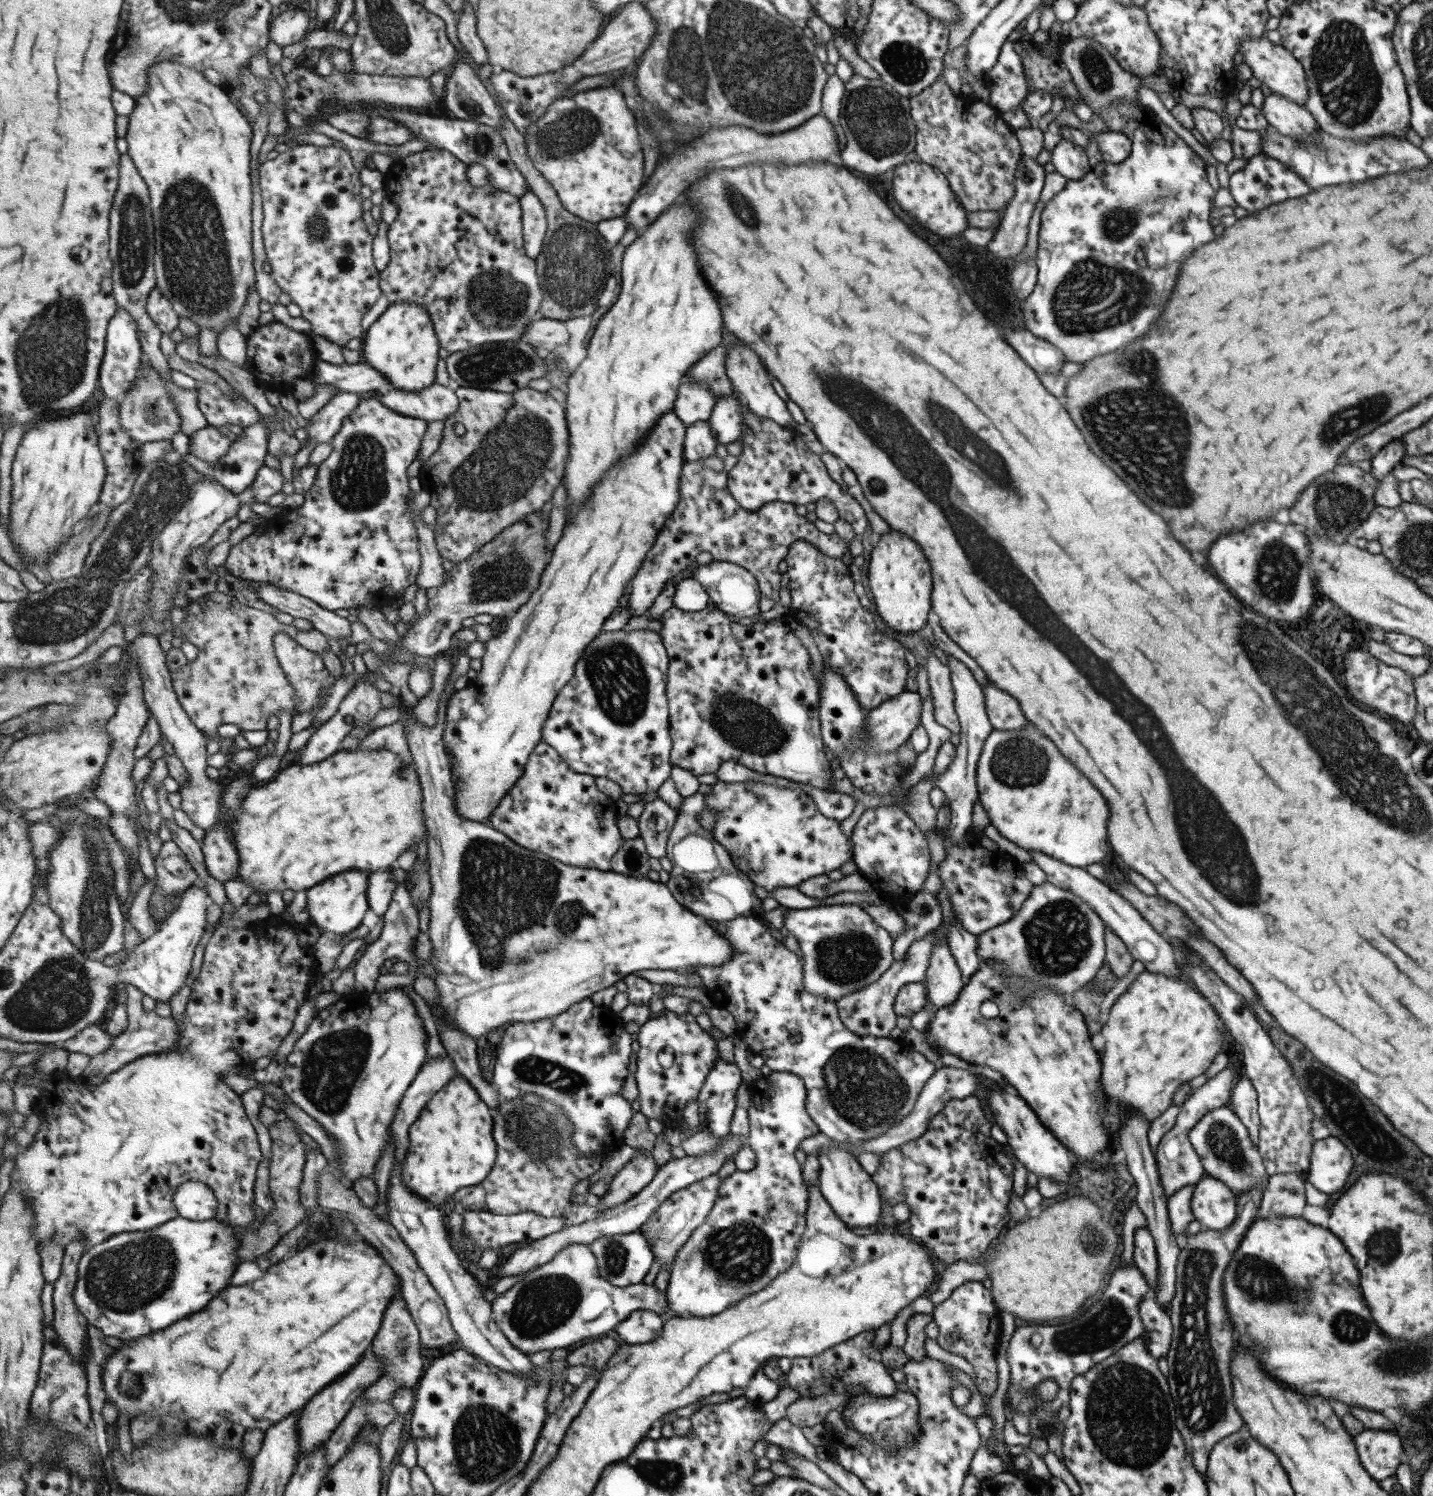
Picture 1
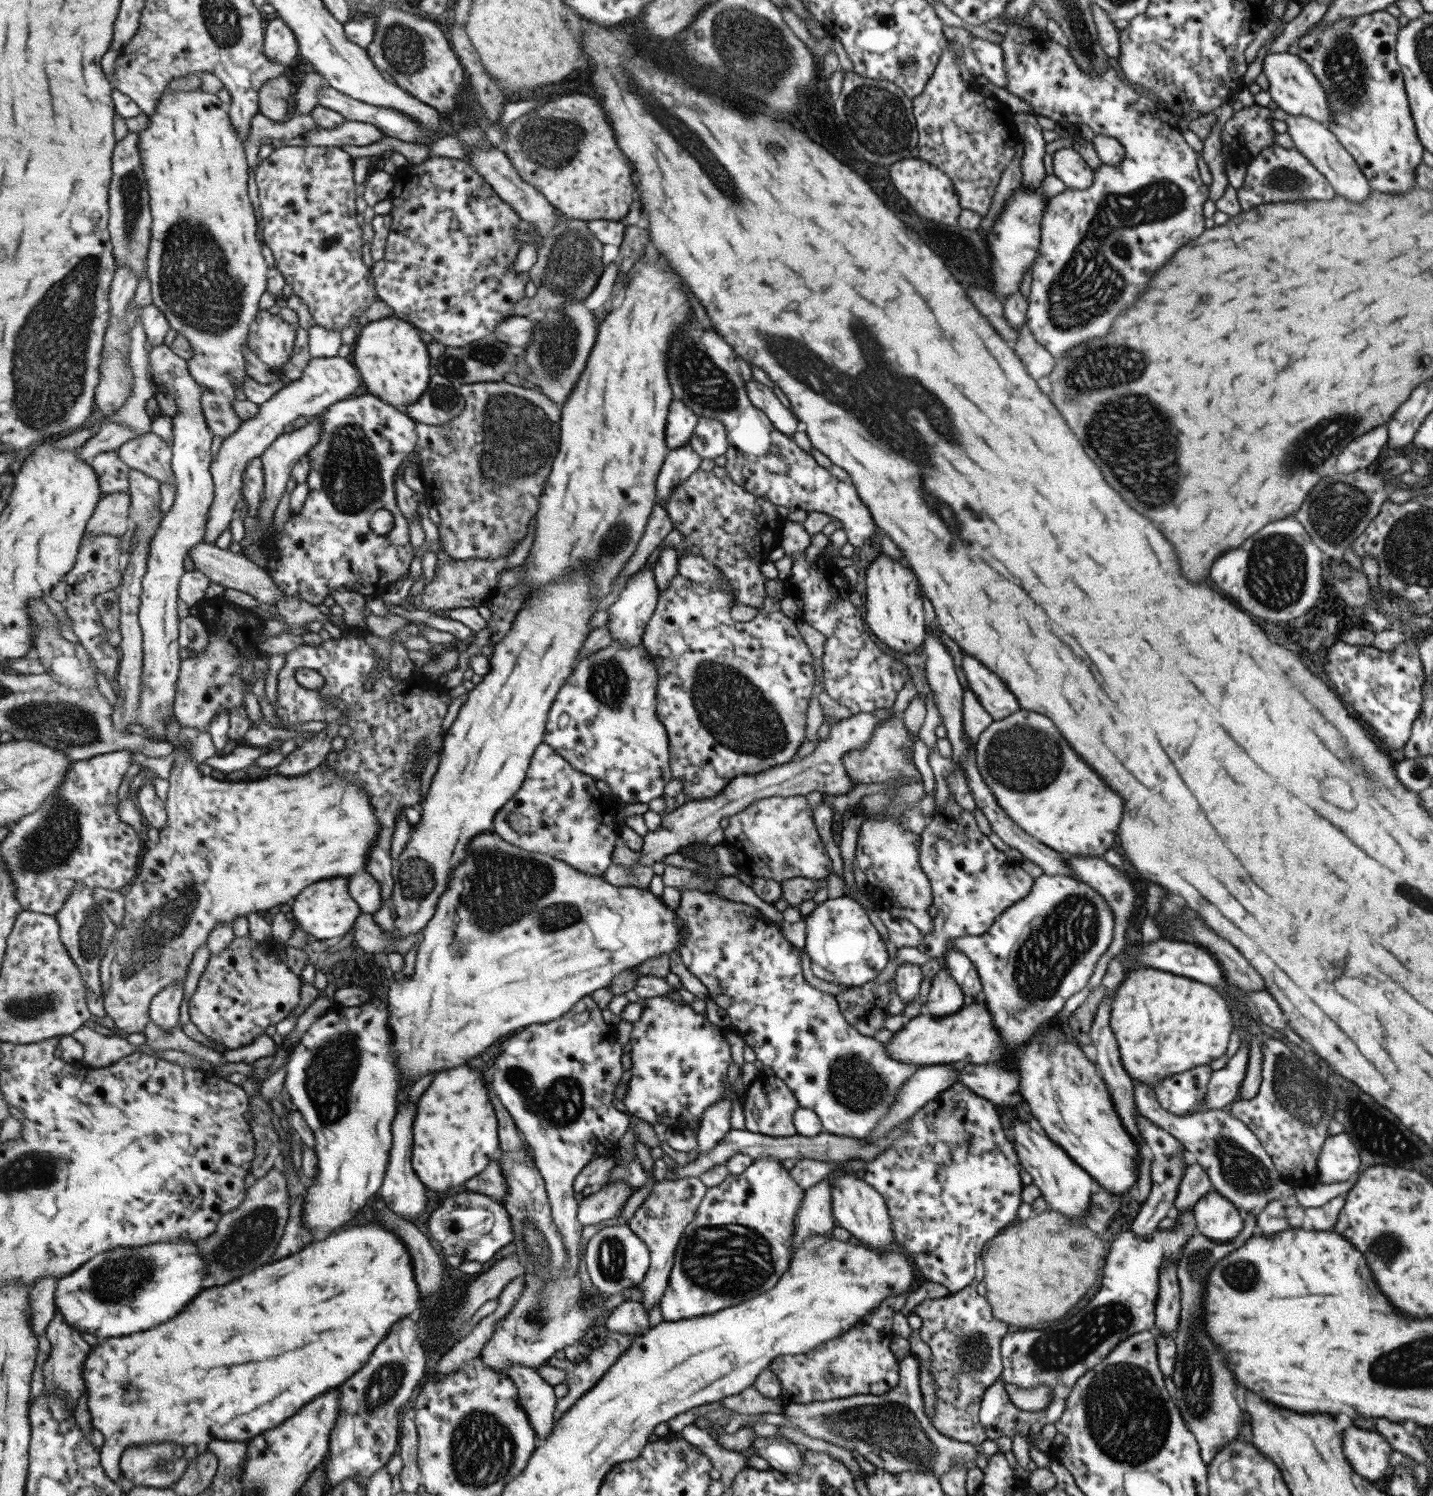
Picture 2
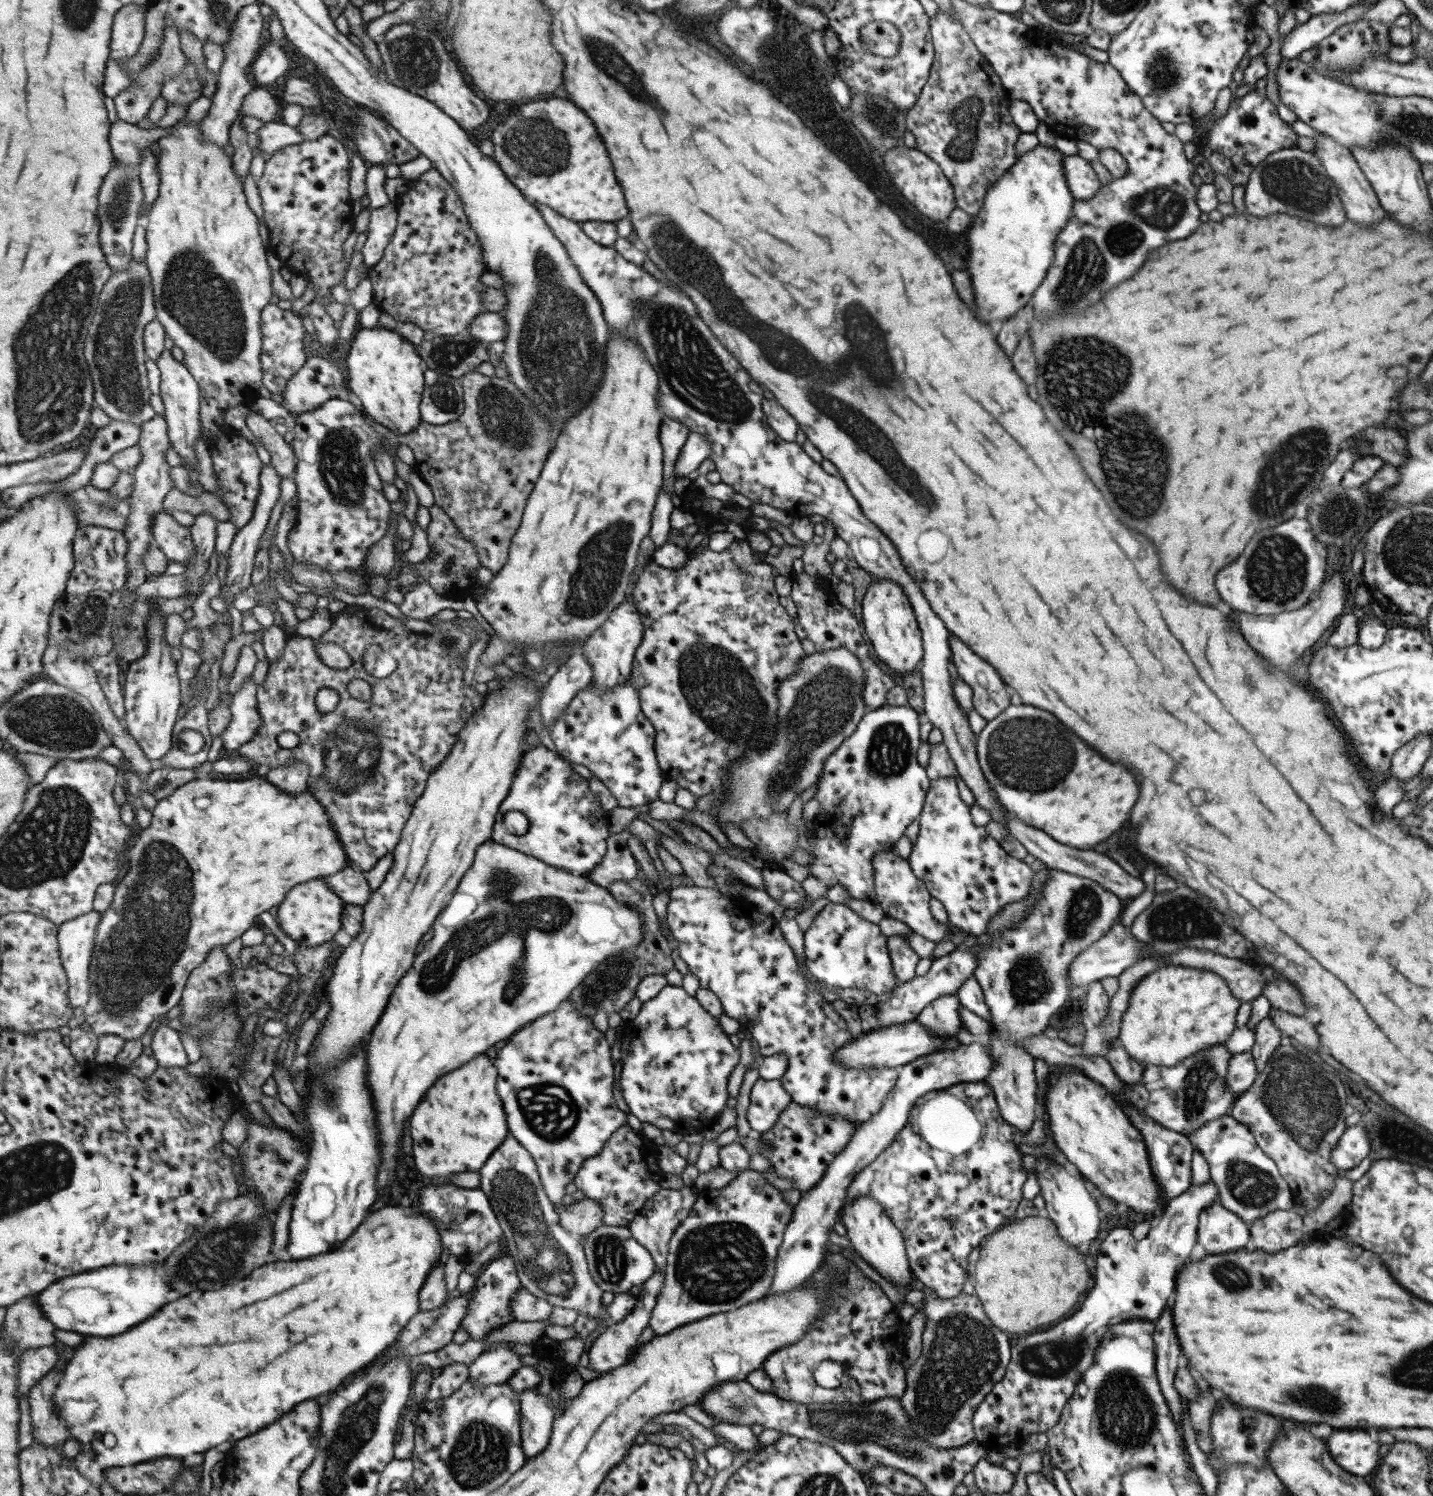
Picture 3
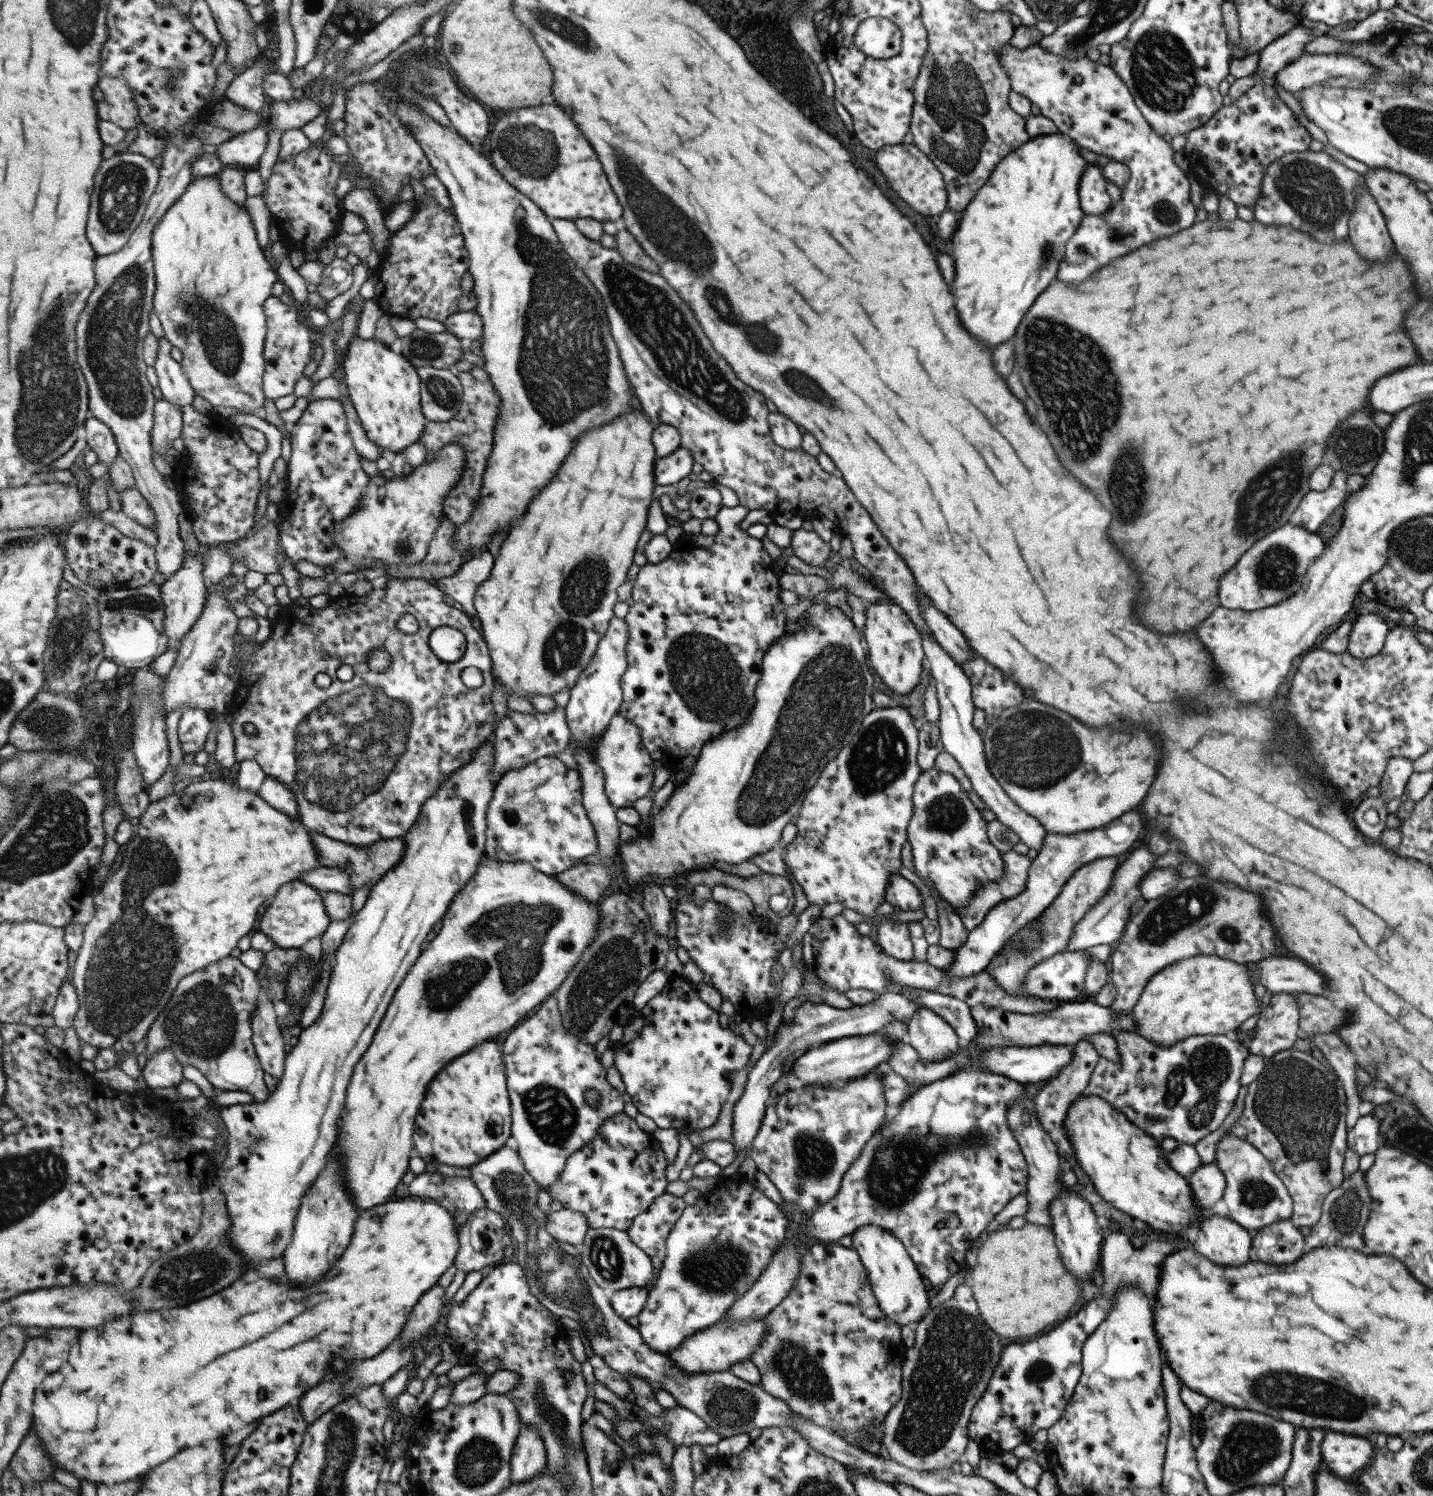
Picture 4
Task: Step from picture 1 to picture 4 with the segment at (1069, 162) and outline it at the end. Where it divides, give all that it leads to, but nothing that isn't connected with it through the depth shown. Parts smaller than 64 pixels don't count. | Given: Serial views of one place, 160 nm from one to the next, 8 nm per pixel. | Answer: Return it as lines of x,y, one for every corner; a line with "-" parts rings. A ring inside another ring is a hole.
1089,164
1085,167
1077,185
1079,206
1084,214
1103,214
1112,205
1105,184
1098,165

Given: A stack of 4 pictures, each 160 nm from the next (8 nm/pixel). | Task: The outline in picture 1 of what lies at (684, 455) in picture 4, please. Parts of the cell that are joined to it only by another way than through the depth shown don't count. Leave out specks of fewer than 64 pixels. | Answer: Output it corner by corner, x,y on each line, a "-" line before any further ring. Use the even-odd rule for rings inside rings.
723,397
716,400
713,410
706,420
711,436
716,444
729,444
738,438
742,416
738,406
745,401
741,397

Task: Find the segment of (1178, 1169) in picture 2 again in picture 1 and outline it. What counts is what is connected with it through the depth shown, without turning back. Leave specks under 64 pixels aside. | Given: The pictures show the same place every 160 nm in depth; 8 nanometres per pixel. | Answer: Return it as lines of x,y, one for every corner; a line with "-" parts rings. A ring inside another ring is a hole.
1138,1227
1133,1232
1132,1260
1142,1272
1151,1292
1154,1292
1157,1259
1152,1236
1145,1227

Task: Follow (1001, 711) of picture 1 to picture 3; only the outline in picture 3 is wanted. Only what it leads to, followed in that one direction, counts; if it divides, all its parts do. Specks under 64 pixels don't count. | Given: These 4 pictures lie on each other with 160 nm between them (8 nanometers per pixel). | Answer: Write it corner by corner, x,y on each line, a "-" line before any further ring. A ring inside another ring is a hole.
949,634
949,650
958,677
972,690
972,708
985,720
995,718
1009,706
1009,693
995,670
966,644

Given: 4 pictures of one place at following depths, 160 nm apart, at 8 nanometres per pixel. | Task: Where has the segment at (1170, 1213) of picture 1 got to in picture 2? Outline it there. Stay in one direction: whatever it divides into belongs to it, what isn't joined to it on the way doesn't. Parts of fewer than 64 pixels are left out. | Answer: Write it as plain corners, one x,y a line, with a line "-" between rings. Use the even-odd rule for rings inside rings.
1199,1163
1187,1165
1174,1198
1174,1210
1177,1212
1184,1211
1211,1190
1210,1180
1203,1167

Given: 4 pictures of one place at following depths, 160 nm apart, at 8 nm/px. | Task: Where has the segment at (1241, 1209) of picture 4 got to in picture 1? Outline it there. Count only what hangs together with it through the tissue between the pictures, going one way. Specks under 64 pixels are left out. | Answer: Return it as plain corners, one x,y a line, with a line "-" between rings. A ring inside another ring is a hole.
1225,1106
1207,1112
1187,1131
1186,1138
1199,1157
1204,1175
1221,1181
1235,1196
1248,1192
1254,1186
1258,1186
1261,1191
1266,1188
1269,1176
1260,1161
1259,1152
1251,1144
1245,1126

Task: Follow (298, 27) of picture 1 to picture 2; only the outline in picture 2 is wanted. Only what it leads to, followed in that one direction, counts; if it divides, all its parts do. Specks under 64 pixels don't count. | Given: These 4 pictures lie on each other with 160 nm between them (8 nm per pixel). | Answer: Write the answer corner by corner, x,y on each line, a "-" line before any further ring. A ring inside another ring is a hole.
277,16
266,24
265,54
269,60
289,66
300,55
297,37
293,29

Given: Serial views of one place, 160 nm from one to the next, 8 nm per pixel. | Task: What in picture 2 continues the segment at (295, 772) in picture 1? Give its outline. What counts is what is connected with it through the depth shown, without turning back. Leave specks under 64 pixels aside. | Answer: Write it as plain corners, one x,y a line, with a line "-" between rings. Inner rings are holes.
175,713
170,716
166,740
173,744
175,751
173,756
176,758
176,765
170,776
170,793
166,800
166,809
168,812
168,821
166,825
159,830
158,843
150,845
147,843
146,853
142,856
142,863
137,878
133,884
127,889
127,894
124,904
124,916
121,926
118,926
116,935
113,937
112,944
109,945
109,950
106,952
105,958
101,963
100,977
102,982
102,993
104,994
104,1010
114,1020
116,1031
125,1031
128,1034
143,1032
149,1024
150,1007
152,1000
163,989
168,988
176,982
185,982
187,974
189,974
189,966
193,962
193,954
201,948
201,944
208,942
210,934
214,932
222,922
233,924
239,916
248,918
250,912
259,912
266,915
268,910
280,906
285,903
291,903
301,894
301,891
308,886
317,882
325,881
336,877
351,877
361,871
366,870
369,853
372,846
376,843
378,836
381,835
381,823
374,811
374,806
371,804
368,790
362,786
360,780
356,782
348,782
344,780
338,770
326,766
317,767
309,774
303,776
283,776
271,775
254,780
239,780
228,777
224,780
216,779
211,775
205,775
200,771
200,764
192,758
189,745
183,745
181,741
181,727
183,727

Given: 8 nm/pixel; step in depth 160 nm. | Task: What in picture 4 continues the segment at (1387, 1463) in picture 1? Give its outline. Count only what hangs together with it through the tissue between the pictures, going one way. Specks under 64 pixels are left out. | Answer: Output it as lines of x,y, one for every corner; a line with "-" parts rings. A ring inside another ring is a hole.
1329,1430
1325,1431
1319,1448
1322,1464
1330,1470
1331,1474
1345,1479
1349,1479
1353,1472
1367,1467
1375,1449
1363,1436

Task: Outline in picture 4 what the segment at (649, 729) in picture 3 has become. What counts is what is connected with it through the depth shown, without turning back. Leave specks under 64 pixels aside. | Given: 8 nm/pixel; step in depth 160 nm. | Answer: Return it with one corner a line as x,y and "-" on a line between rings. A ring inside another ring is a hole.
618,712
595,744
594,757
604,774
604,790
608,801
615,808
631,807
635,800
647,794
653,780
652,758
641,744
641,731

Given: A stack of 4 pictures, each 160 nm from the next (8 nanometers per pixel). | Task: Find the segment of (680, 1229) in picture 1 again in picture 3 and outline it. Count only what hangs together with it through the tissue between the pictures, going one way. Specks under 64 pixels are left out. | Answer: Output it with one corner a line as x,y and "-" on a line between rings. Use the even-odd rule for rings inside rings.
683,1186
681,1189
658,1190
645,1201
640,1208
639,1213
629,1222
627,1226
631,1235
641,1246
645,1247
652,1255
655,1267
665,1268
666,1256
668,1251
668,1242
672,1237
673,1231
687,1218
689,1210
692,1210
692,1204
701,1192
694,1186
-
654,1269
654,1273
651,1278
643,1282
640,1286
643,1287
642,1291
639,1291
635,1295
634,1307
631,1312
616,1323
611,1323
601,1330
600,1336
594,1341
590,1350
587,1352
589,1358
589,1366
592,1370
601,1373
621,1366
627,1361
627,1356
631,1352
631,1348
636,1346
637,1338
641,1334
641,1330
648,1326
648,1320
650,1317
651,1309
655,1304
655,1299
660,1292
660,1288
664,1279
663,1271
660,1273

